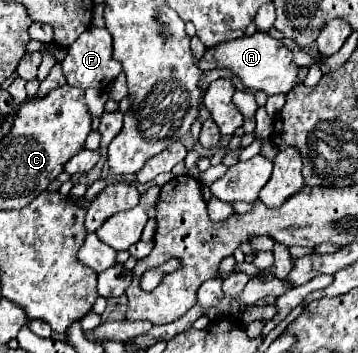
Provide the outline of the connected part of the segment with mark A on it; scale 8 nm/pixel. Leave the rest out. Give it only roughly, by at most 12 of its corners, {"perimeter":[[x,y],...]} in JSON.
{"perimeter":[[244,35],[208,49],[202,71],[228,67],[244,87],[286,95],[298,65],[282,41]]}

